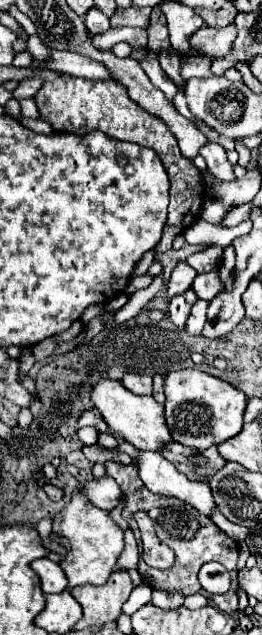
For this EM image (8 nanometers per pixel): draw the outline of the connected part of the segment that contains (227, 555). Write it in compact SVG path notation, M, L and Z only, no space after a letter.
M107 461L105 463L105 473L109 477L113 477L121 487L121 499L125 501L125 509L123 509L125 521L135 523L133 515L143 509L153 519L153 523L157 527L157 537L175 551L175 563L167 571L159 571L159 569L149 567L147 563L139 563L139 573L143 577L151 579L155 589L161 589L161 591L167 591L167 593L179 591L183 595L193 595L193 593L201 591L201 585L197 581L197 571L205 561L227 563L229 571L233 571L233 589L227 591L225 595L217 595L217 607L223 613L235 613L239 609L239 597L237 597L239 585L237 585L237 565L235 565L237 557L239 557L239 551L237 551L237 547L231 545L235 541L225 531L221 531L209 517L201 515L199 511L195 511L193 507L189 507L181 499L163 497L163 495L155 495L155 493L147 491L145 483L137 475L139 471L137 471L135 463L123 465L123 463L117 463L117 461Z

